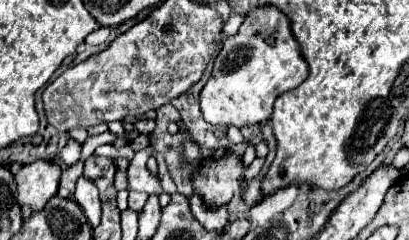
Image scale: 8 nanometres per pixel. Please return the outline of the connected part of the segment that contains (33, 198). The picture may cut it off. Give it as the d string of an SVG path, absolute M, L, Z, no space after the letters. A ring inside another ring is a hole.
M38 159L38 163L24 165L16 173L18 203L30 205L32 211L44 209L48 199L58 191L60 175L62 175L62 167L54 161Z

